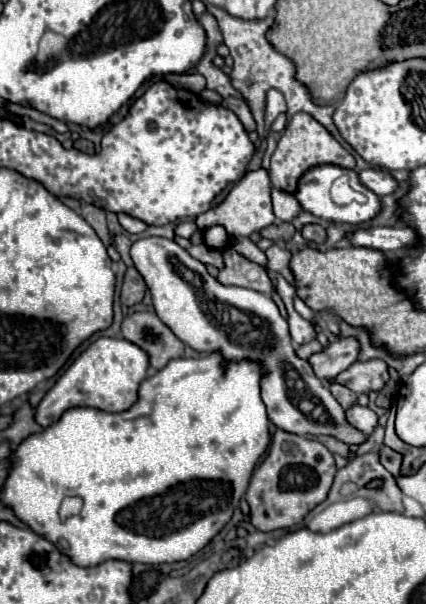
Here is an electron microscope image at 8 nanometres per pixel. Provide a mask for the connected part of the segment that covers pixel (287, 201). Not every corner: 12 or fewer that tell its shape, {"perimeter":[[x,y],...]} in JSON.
{"perimeter":[[273,188],[273,212],[291,222],[301,210],[291,194]]}

